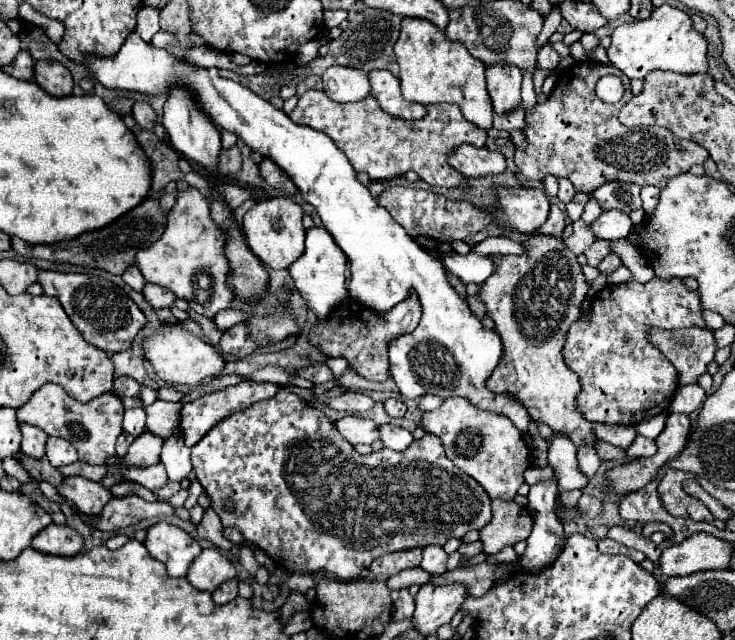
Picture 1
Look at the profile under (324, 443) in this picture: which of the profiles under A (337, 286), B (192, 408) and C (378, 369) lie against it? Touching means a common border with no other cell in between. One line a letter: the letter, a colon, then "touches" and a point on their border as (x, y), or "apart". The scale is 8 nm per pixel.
A: apart
B: touches (234, 413)
C: apart

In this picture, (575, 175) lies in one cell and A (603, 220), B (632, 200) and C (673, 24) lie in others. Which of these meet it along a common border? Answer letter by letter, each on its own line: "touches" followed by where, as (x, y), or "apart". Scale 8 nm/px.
A: apart
B: touches (614, 181)
C: touches (620, 70)

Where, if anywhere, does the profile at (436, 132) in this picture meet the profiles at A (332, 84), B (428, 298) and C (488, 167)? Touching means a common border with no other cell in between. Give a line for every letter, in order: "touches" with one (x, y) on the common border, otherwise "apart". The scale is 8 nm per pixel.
A: touches (342, 102)
B: touches (326, 136)
C: touches (453, 149)

